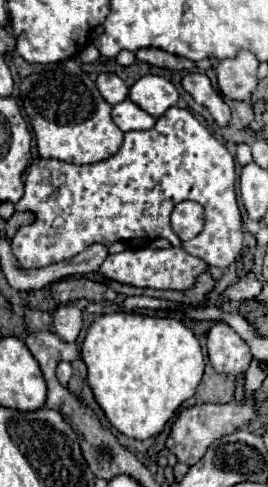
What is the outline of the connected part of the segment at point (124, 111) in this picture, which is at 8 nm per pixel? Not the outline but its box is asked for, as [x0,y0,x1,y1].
[113,98,155,130]

